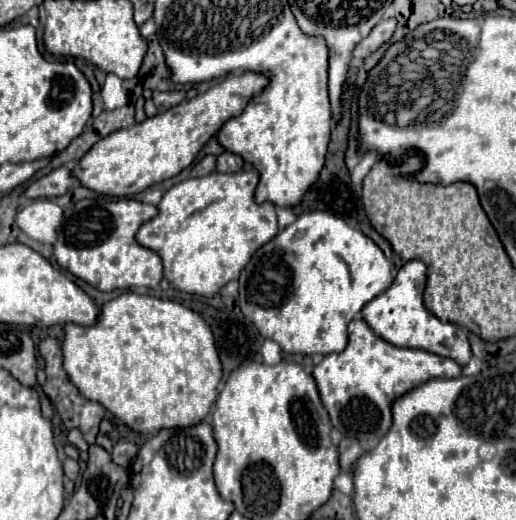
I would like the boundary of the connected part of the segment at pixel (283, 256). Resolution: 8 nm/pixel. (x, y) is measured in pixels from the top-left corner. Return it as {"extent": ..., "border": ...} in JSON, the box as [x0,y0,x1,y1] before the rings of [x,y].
{"extent":[239,211,394,353],"border":[[[311,211],[255,251],[239,277],[239,307],[263,337],[273,339],[285,353],[341,353],[347,347],[349,321],[365,303],[389,289],[394,280],[391,269],[391,262],[367,235],[327,211]]]}

